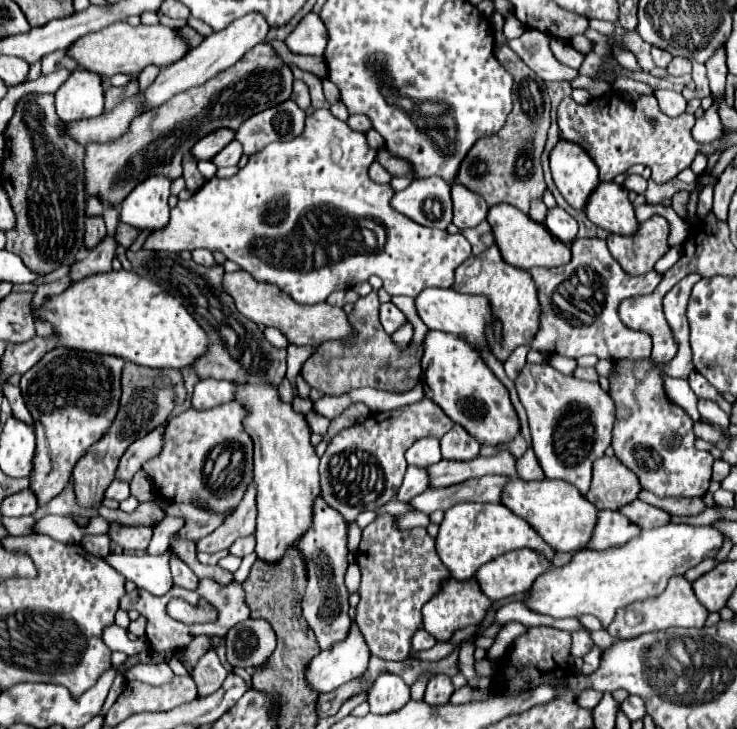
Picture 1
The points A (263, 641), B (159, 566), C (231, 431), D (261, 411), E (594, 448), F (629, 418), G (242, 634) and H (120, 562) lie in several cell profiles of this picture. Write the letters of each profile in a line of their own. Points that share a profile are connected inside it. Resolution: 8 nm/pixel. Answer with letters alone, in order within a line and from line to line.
A G
B H
C
D
E
F

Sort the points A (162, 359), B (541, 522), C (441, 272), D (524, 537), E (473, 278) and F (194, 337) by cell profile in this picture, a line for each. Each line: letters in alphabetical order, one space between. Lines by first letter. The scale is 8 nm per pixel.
A F
B
C
D
E

